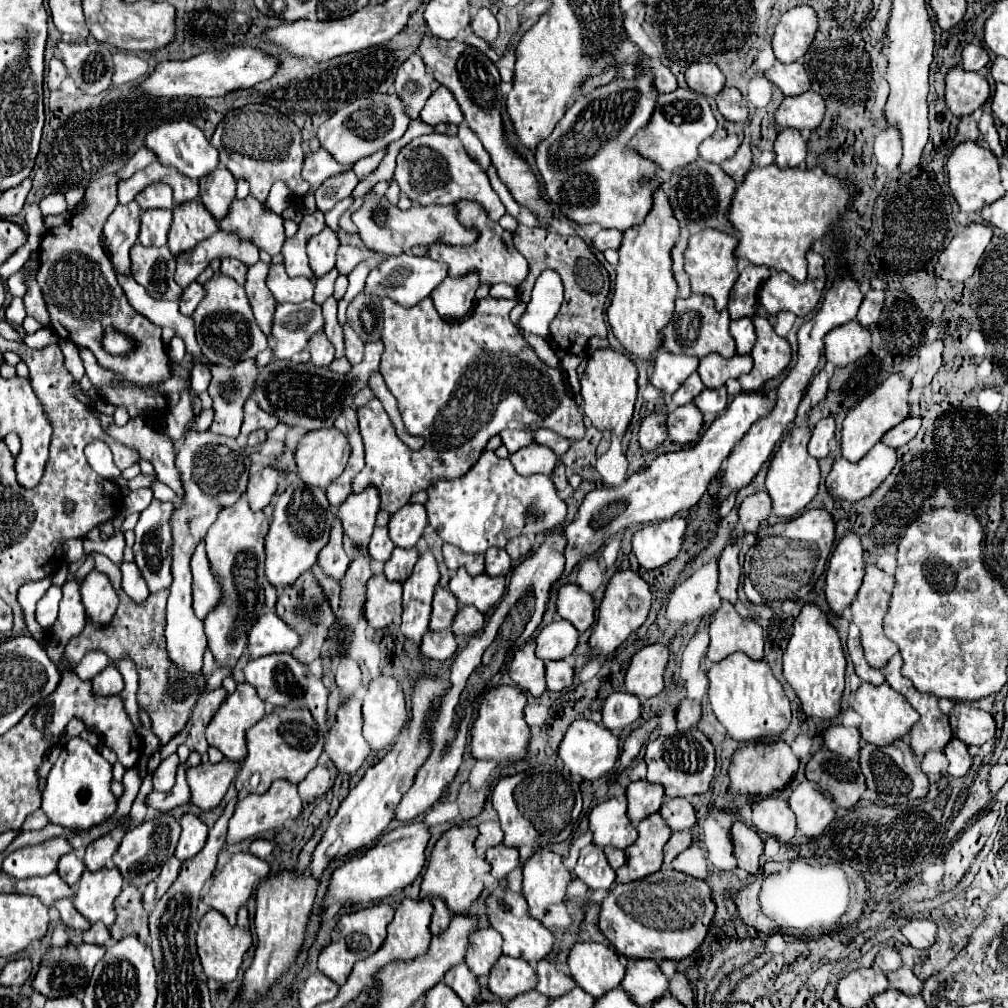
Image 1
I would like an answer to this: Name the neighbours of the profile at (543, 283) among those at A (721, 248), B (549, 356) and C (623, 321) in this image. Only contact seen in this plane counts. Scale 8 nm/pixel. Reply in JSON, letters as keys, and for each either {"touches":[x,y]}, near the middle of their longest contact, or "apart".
{"A":"apart","B":{"touches":[537,335]},"C":"apart"}

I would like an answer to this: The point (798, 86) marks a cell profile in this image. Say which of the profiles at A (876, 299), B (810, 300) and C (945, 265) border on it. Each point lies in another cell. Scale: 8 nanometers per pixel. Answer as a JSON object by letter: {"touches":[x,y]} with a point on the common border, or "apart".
{"A":"apart","B":"apart","C":"apart"}

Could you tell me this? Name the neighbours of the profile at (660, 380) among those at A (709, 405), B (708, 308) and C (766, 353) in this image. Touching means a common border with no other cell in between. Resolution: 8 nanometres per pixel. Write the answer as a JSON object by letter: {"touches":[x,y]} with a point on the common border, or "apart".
{"A":"apart","B":{"touches":[681,353]},"C":"apart"}

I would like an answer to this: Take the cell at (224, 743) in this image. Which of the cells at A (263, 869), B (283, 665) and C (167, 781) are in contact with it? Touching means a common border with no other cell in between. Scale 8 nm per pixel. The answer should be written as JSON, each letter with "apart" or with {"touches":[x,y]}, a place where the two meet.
{"A":"apart","B":{"touches":[255,689]},"C":"apart"}

